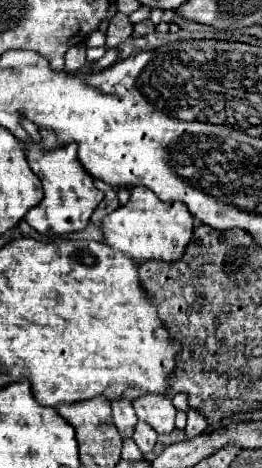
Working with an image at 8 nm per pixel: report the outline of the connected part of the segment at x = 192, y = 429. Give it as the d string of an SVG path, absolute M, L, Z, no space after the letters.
M190 410L188 412L188 426L186 426L186 440L200 436L206 430L206 420L204 416L200 416L200 412Z

